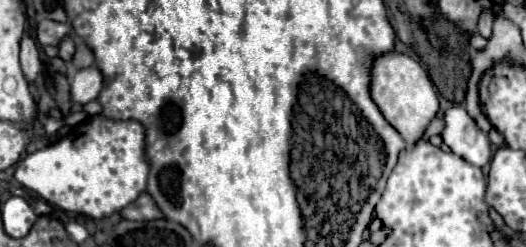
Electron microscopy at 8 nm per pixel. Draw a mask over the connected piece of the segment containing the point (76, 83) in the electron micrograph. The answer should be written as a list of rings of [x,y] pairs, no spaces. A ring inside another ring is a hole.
[[[97,65],[85,67],[85,69],[77,71],[71,81],[71,97],[73,97],[73,101],[79,101],[85,105],[85,103],[97,99],[101,87],[103,87],[103,73],[99,71],[99,67]]]

